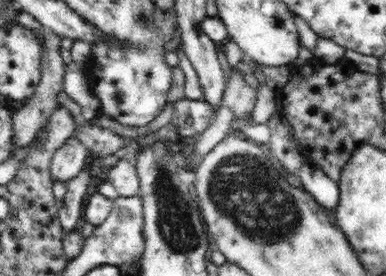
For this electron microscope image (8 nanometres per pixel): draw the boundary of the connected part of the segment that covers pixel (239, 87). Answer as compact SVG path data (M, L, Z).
M232 69L228 74L228 80L224 89L222 98L222 104L226 105L234 113L236 119L249 119L252 109L254 108L257 99L257 90L250 87L244 76L238 71L238 69Z

